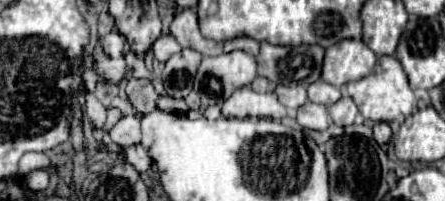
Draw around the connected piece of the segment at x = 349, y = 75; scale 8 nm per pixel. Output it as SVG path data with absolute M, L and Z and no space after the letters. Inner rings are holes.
M344 39L326 49L322 79L330 85L342 87L348 81L356 81L372 73L378 57L360 39Z

